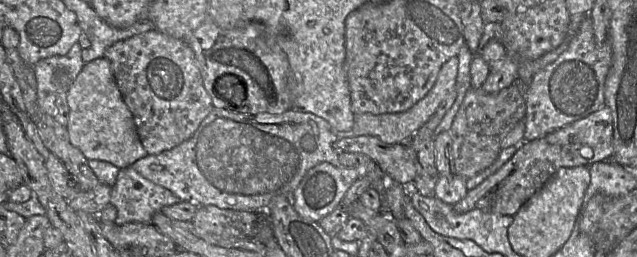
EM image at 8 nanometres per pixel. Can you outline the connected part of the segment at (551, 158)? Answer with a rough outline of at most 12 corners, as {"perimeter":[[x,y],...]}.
{"perimeter":[[545,138],[453,205],[514,216],[560,168],[589,165]]}

